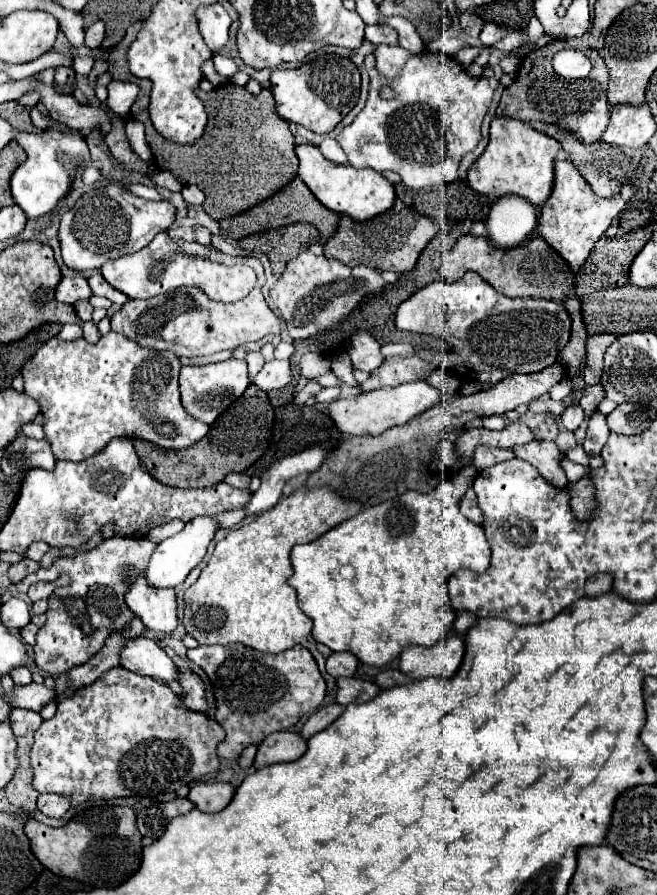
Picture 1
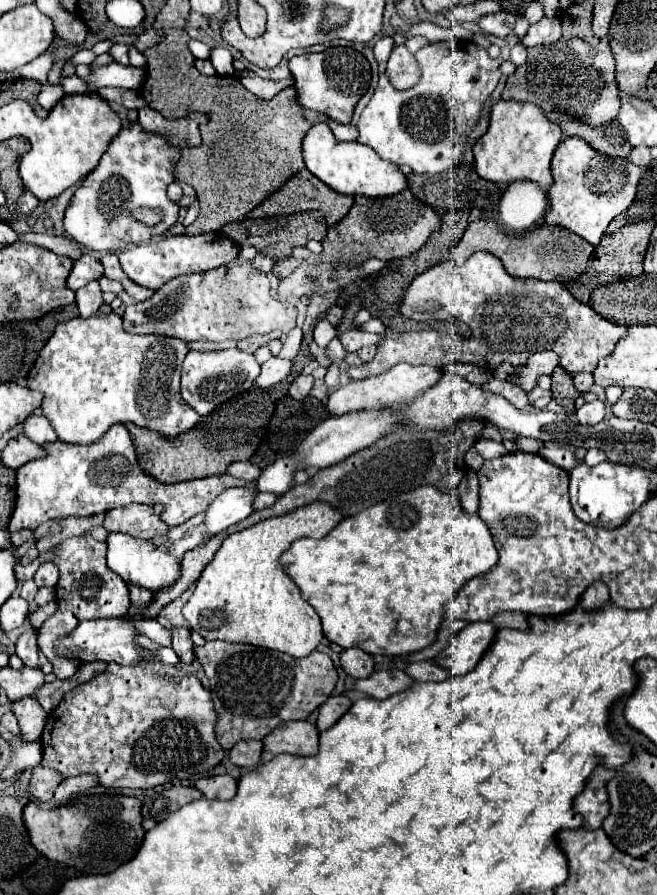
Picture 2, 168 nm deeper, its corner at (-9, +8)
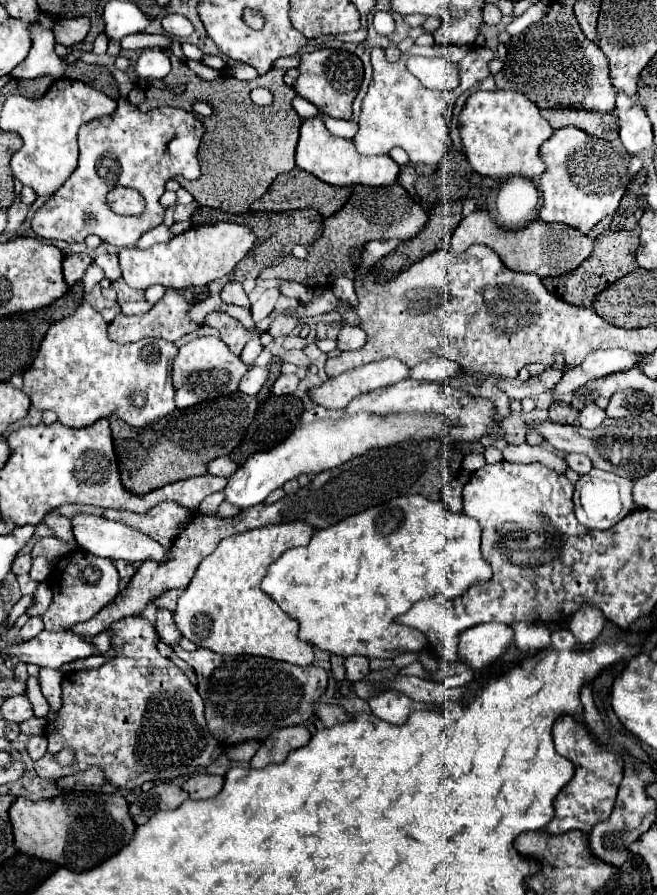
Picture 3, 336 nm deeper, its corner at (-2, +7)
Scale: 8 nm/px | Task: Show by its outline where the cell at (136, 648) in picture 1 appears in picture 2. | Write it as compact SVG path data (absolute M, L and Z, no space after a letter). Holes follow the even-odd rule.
M103 618L103 620L89 620L89 622L81 622L81 626L77 626L77 630L73 630L73 634L69 634L69 638L63 638L61 642L57 642L57 652L65 654L65 656L75 656L79 658L83 664L85 662L93 662L93 660L103 660L103 662L117 662L117 664L137 664L141 662L155 662L159 660L161 664L171 664L177 666L179 658L171 648L157 648L157 650L149 650L145 646L141 646L137 642L139 632L135 630L133 622L127 618Z

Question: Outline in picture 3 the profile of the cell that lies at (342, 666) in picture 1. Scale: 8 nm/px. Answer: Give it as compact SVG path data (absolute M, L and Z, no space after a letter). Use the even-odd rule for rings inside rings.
M348 657L346 659L346 677L348 681L362 681L368 675L368 659L366 657Z

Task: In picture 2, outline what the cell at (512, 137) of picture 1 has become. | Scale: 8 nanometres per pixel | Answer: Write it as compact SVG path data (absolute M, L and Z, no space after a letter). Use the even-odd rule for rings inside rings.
M499 100L491 108L491 124L483 138L473 146L475 170L483 180L495 184L511 184L517 180L529 180L547 190L553 184L551 158L561 142L559 124L551 122L541 108L521 102Z

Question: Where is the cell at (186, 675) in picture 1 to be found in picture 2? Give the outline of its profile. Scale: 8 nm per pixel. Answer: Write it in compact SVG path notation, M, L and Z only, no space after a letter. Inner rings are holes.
M173 628L173 650L177 652L177 656L183 664L191 664L195 660L193 642L189 638L187 628Z

